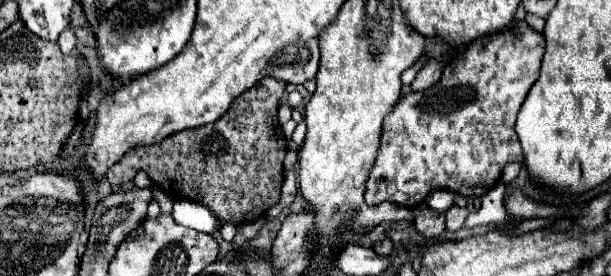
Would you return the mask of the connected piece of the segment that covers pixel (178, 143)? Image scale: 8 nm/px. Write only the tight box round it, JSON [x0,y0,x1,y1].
[106,79,288,231]

